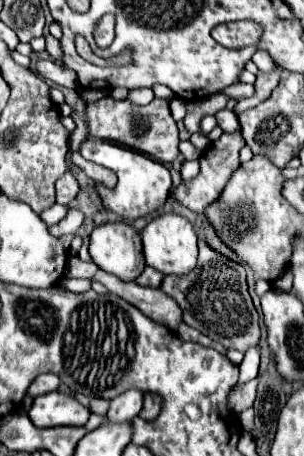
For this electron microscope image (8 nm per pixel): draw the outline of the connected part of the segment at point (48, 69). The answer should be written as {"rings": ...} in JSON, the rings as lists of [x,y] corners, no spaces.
{"rings":[[[40,59],[38,65],[36,65],[36,71],[38,75],[42,75],[44,79],[48,81],[54,81],[62,87],[68,87],[68,89],[76,89],[78,83],[74,79],[74,71],[70,71],[68,67],[62,67],[62,65],[56,65],[52,61],[46,61],[46,59]]]}

